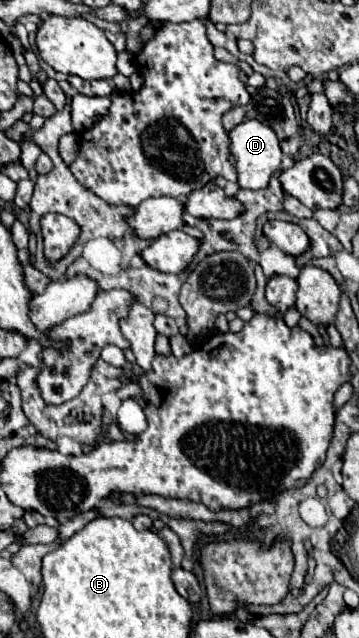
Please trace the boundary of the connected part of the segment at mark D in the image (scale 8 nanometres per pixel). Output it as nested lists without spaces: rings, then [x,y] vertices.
[[[248,118],[242,124],[238,124],[236,128],[232,128],[228,132],[228,136],[230,136],[230,156],[232,156],[236,172],[238,172],[240,188],[248,188],[248,190],[266,188],[270,176],[276,170],[280,170],[280,160],[282,160],[282,150],[280,150],[274,128],[256,118]]]

